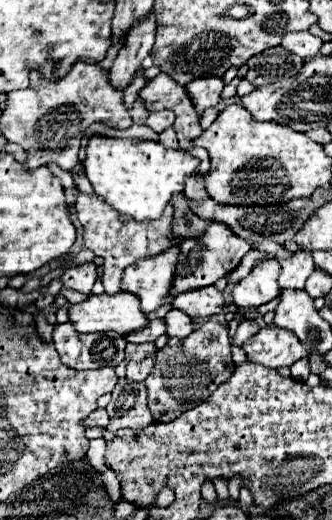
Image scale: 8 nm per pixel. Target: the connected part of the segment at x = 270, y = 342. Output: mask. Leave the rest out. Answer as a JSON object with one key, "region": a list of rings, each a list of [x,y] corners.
{"region":[[[278,326],[260,328],[260,332],[248,338],[242,348],[250,362],[258,362],[268,368],[292,366],[300,358],[308,358],[304,344],[294,334],[288,334]]]}

